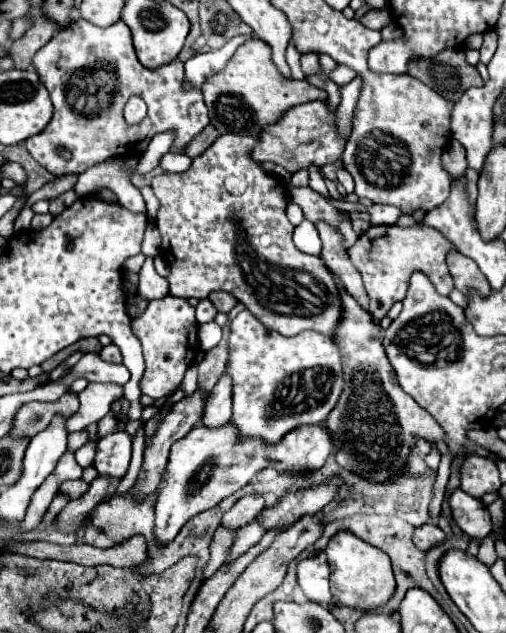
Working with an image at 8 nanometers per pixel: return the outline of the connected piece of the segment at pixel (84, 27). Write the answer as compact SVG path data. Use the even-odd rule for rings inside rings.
M77 19L69 29L59 31L45 47L41 47L33 55L31 61L33 61L33 67L37 69L41 83L47 87L49 97L53 101L53 119L49 121L47 129L41 135L29 137L25 141L25 147L39 165L43 165L47 171L51 171L57 177L71 175L71 173L79 175L79 173L87 171L89 167L107 161L109 157L137 155L137 153L141 155L147 149L149 141L157 133L165 133L165 131L175 133L175 141L169 151L185 153L185 147L189 145L189 141L209 125L207 105L203 101L201 89L185 87L187 79L185 79L183 61L173 59L167 65L161 65L155 69L143 67L135 55L129 27L123 21L117 21L115 25L103 29L103 27L91 25L89 21ZM131 95L141 95L149 109L147 117L139 125L127 125L123 119L123 107ZM61 149L71 151L73 157L67 161L65 157L61 157L61 153L59 153Z

